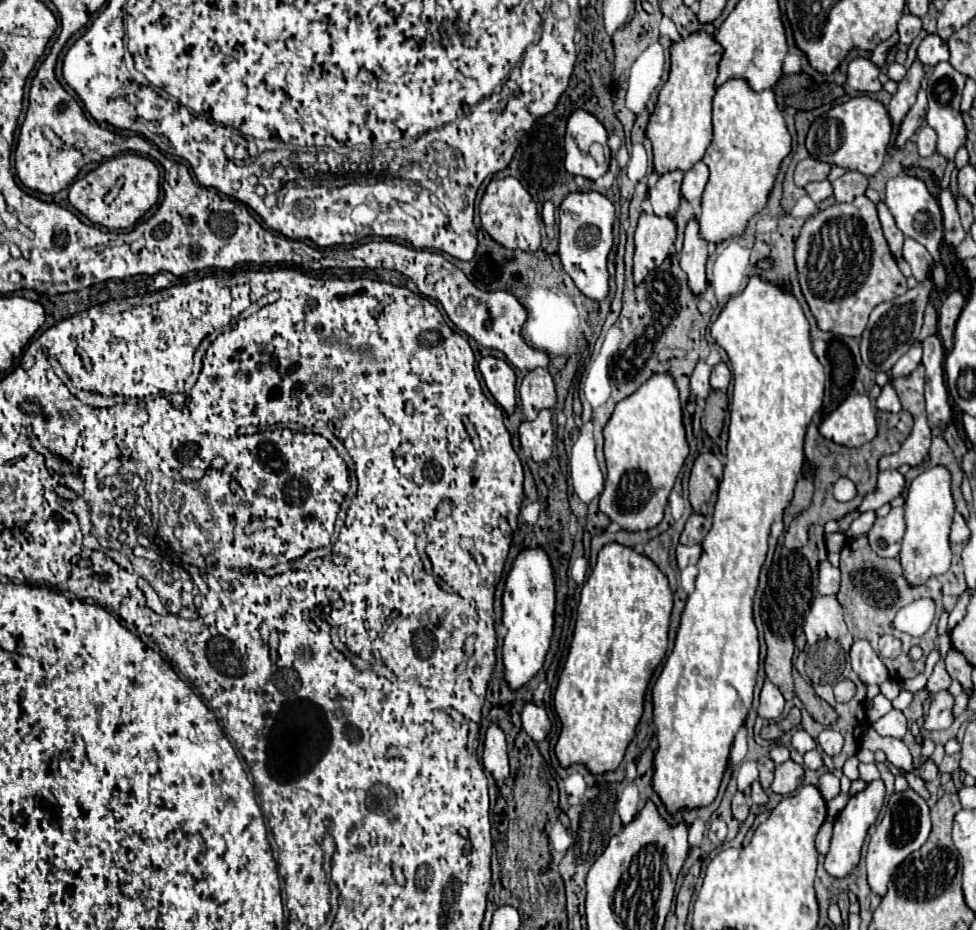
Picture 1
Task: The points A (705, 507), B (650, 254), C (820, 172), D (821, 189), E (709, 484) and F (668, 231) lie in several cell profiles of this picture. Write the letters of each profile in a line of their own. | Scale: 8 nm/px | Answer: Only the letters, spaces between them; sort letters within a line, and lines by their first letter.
A E
B F
C
D

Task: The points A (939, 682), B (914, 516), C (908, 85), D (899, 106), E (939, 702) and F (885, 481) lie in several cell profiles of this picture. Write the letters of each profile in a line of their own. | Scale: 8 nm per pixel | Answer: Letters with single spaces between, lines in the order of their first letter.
A
B
C D
E
F

